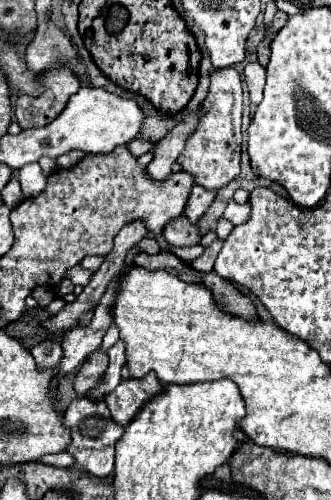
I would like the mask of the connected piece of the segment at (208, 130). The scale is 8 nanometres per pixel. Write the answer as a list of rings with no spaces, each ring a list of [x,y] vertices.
[[[233,67],[217,69],[211,75],[209,95],[205,99],[205,113],[197,123],[193,135],[189,135],[185,149],[177,157],[177,163],[193,175],[195,185],[201,185],[209,191],[217,191],[225,187],[231,179],[239,175],[239,159],[241,159],[241,79]]]

